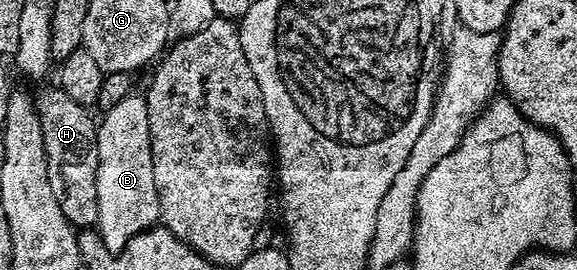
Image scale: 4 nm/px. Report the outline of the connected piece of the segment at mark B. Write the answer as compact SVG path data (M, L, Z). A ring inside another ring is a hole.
M129 94L103 112L97 127L98 146L98 218L95 229L102 236L103 245L114 254L121 252L135 234L158 227L159 190L155 190L155 166L151 158L151 130L147 118L144 95Z

